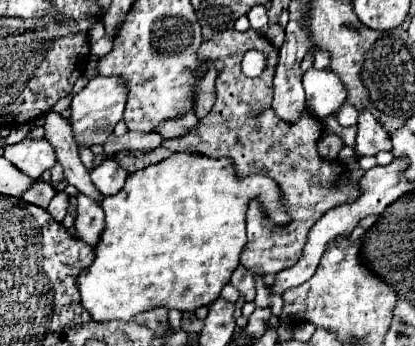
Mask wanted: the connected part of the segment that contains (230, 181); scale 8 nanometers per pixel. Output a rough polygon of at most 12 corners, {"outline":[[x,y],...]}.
{"outline":[[184,152],[130,174],[78,276],[96,322],[220,298],[278,182]]}

